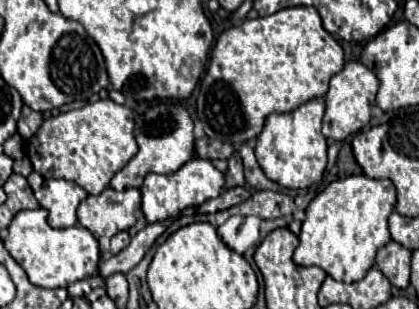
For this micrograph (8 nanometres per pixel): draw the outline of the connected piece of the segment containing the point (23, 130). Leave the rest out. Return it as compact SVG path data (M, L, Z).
M24 105L22 107L22 115L20 115L20 119L18 119L18 133L24 137L24 139L30 139L36 131L38 131L38 127L42 125L42 113L38 113L38 111L32 111L28 105Z

